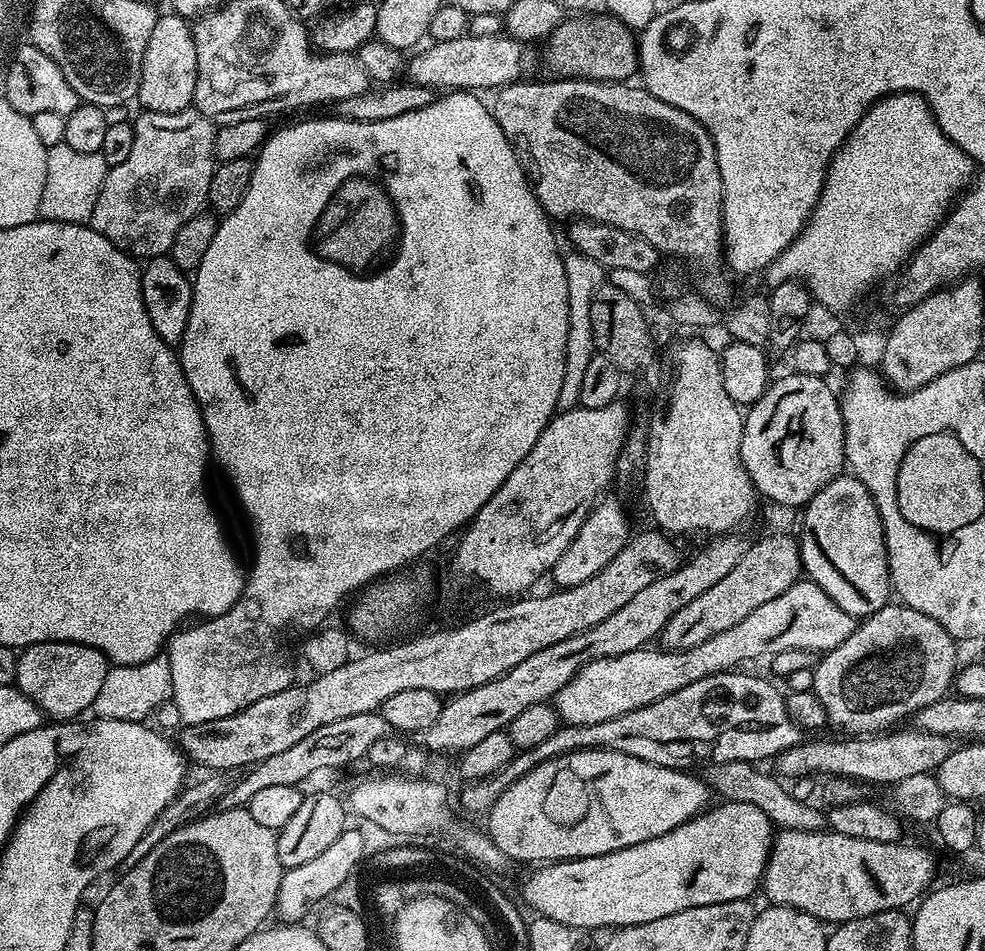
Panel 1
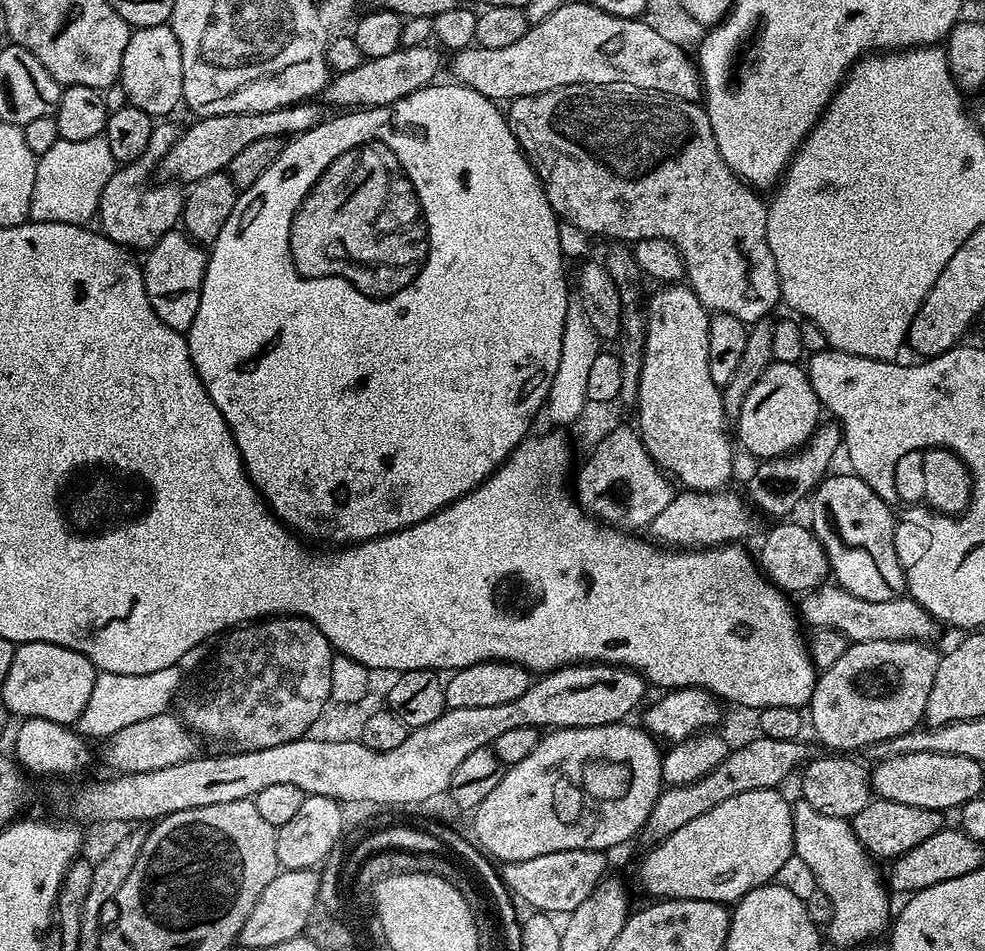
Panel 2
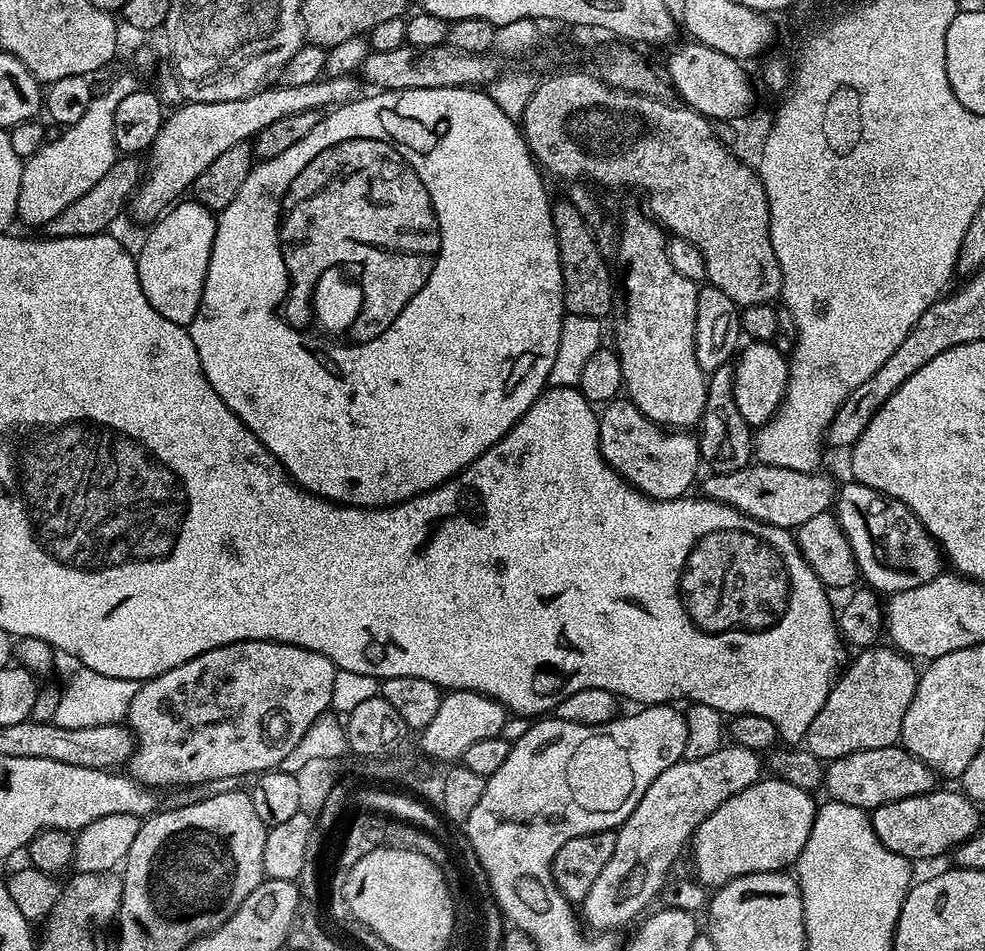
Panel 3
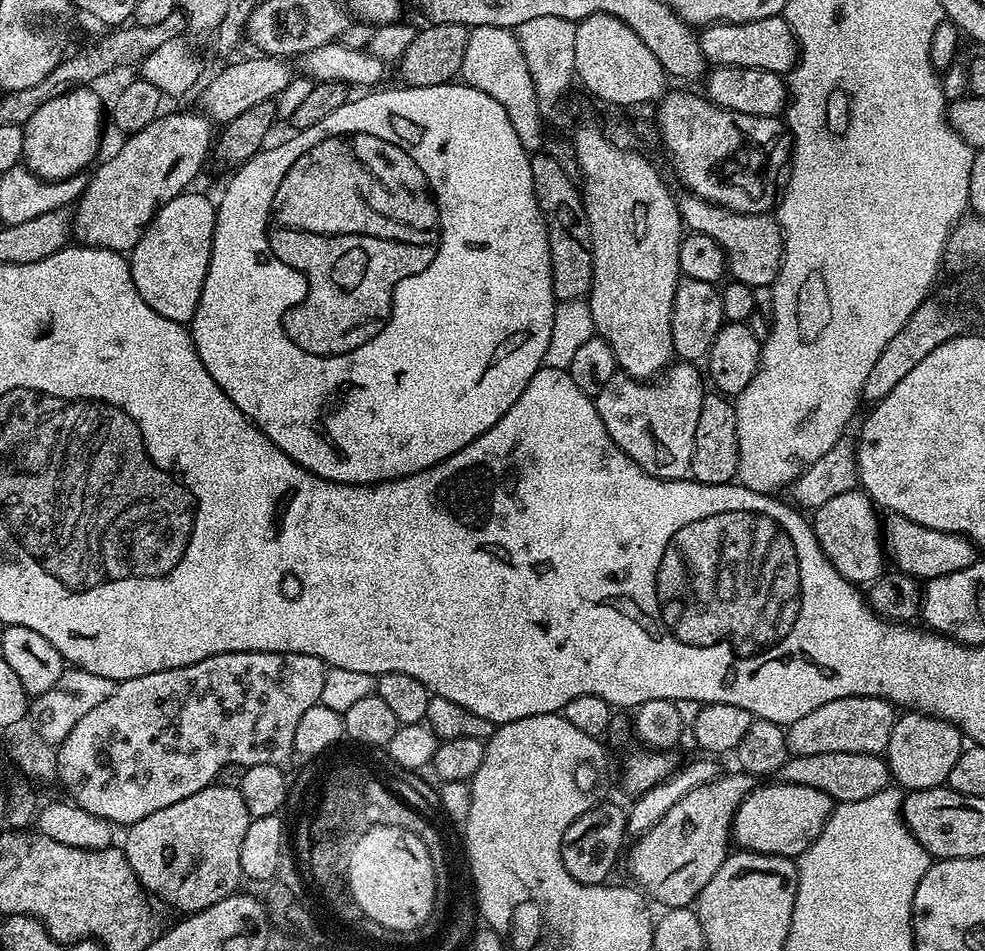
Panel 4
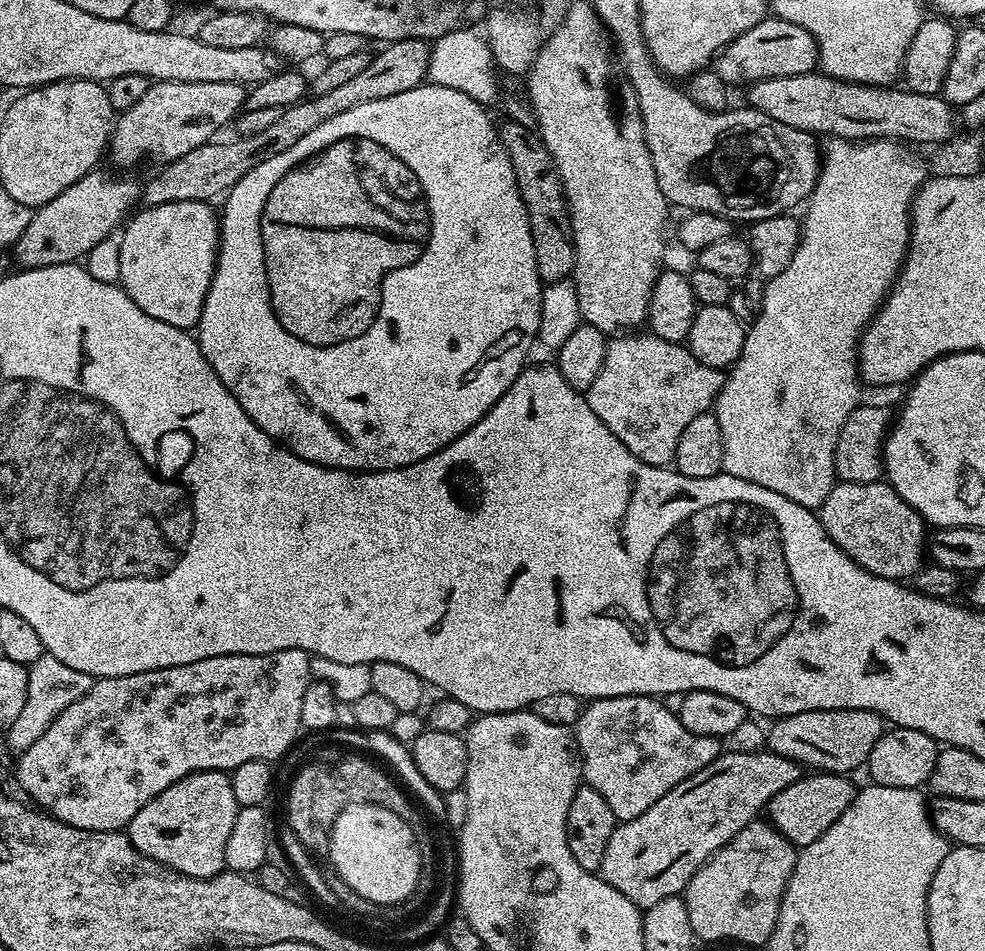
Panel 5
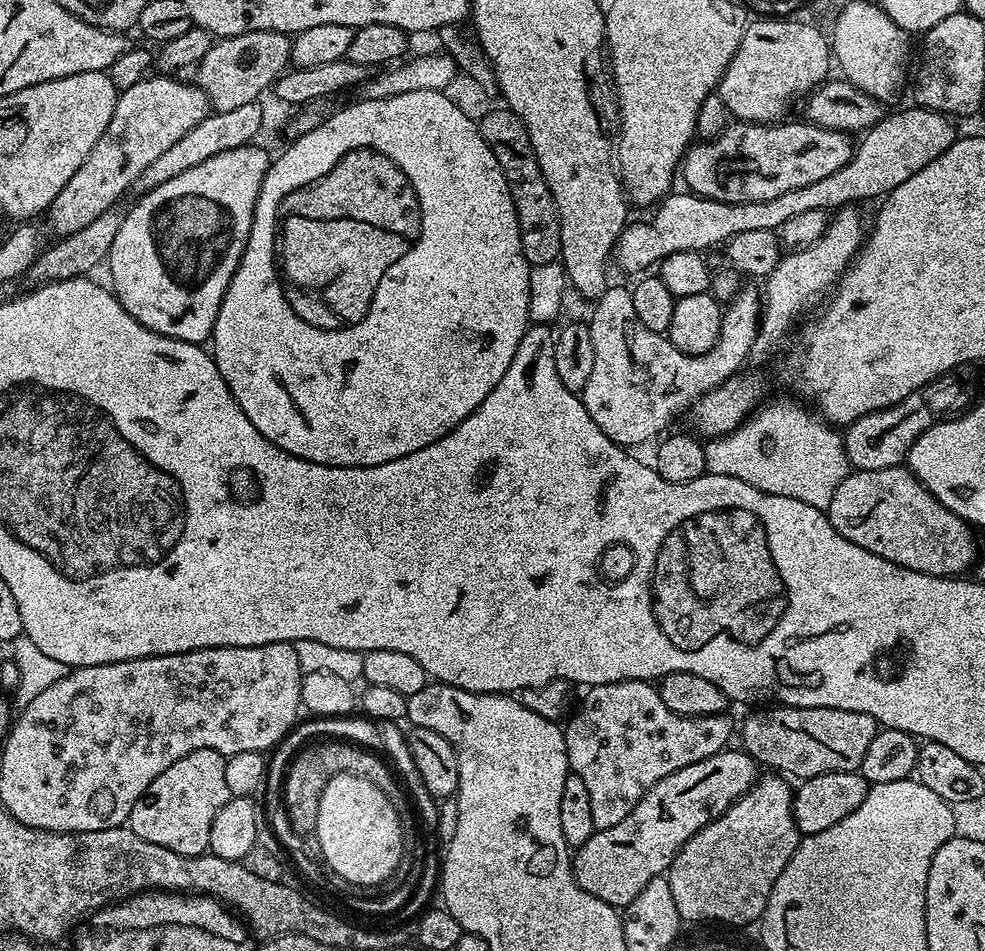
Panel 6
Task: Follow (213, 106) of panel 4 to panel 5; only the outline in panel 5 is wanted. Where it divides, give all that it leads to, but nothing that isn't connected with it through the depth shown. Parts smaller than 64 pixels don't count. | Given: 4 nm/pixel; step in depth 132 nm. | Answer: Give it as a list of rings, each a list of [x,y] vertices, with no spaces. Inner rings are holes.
[[[170,82],[148,85],[146,94],[125,112],[115,117],[110,137],[110,156],[120,170],[132,170],[135,164],[153,156],[159,162],[177,160],[190,150],[209,143],[219,128],[237,119],[244,108],[245,85],[230,82]]]

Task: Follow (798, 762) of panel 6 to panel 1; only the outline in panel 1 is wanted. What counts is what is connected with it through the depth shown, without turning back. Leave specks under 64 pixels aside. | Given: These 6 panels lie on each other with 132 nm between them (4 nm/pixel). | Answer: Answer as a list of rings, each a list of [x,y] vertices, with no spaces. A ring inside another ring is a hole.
[[[889,602],[873,616],[863,617],[854,634],[834,650],[817,659],[812,674],[812,691],[818,702],[826,706],[829,725],[841,728],[844,734],[880,734],[891,729],[899,720],[915,717],[918,710],[949,695],[958,671],[957,641],[934,618],[926,618],[903,602]]]

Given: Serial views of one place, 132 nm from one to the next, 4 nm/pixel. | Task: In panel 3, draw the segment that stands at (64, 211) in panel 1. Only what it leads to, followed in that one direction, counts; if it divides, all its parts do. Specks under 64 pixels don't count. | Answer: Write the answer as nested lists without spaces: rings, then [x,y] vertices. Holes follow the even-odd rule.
[[[120,76],[105,92],[97,91],[86,107],[82,118],[76,124],[65,127],[56,144],[45,143],[34,155],[24,160],[22,170],[22,190],[18,190],[19,223],[43,226],[50,218],[62,214],[70,202],[75,202],[86,194],[105,176],[106,170],[114,166],[118,159],[118,149],[114,142],[114,110],[122,103],[126,94],[138,91],[138,84],[132,76]]]

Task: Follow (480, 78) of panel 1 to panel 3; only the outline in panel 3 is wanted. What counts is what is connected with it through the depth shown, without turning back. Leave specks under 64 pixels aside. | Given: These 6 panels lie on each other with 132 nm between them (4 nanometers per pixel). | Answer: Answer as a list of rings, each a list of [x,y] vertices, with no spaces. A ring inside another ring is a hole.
[[[350,75],[321,78],[306,82],[306,86],[290,86],[282,82],[278,88],[261,87],[230,102],[181,103],[177,112],[167,113],[163,126],[158,130],[158,138],[154,138],[147,153],[146,171],[130,201],[130,216],[132,212],[138,223],[151,225],[191,189],[198,174],[202,174],[218,154],[226,154],[226,150],[235,144],[251,141],[256,133],[270,126],[270,122],[278,122],[278,118],[349,103],[355,97],[352,95],[356,92],[356,80],[355,75]]]

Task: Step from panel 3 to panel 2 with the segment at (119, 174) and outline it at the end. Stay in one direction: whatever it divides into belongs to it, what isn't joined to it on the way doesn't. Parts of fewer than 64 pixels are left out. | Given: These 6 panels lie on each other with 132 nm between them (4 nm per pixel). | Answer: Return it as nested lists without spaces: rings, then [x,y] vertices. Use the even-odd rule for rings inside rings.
[[[301,102],[298,104],[290,104],[287,108],[278,108],[275,106],[265,107],[263,110],[258,112],[239,112],[238,114],[222,114],[221,116],[201,116],[199,118],[193,119],[193,124],[189,126],[188,129],[181,131],[179,135],[176,137],[176,141],[174,142],[174,146],[170,146],[170,150],[168,151],[167,156],[164,157],[163,160],[159,161],[158,164],[158,172],[161,172],[161,177],[167,178],[172,182],[181,182],[180,180],[184,180],[183,182],[191,182],[193,180],[197,180],[198,178],[206,178],[206,174],[214,174],[215,172],[223,172],[228,167],[228,163],[235,158],[240,151],[243,150],[244,147],[250,146],[250,142],[258,142],[258,138],[291,138],[293,136],[301,136],[302,133],[308,132],[314,126],[318,126],[321,120],[325,119],[326,116],[326,108],[323,103],[320,102]]]

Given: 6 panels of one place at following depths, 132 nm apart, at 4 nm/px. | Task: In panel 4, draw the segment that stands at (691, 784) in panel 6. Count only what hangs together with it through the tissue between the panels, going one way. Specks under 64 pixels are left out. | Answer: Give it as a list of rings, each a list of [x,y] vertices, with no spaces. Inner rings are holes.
[[[806,754],[805,756],[792,756],[778,773],[781,781],[789,784],[801,784],[802,786],[814,786],[814,790],[822,790],[830,794],[833,801],[845,804],[846,802],[862,802],[862,798],[870,798],[872,794],[878,794],[890,784],[888,761],[883,755],[874,754]],[[733,771],[729,776],[717,775],[709,784],[690,790],[690,794],[680,798],[650,831],[633,843],[636,845],[628,868],[637,880],[635,883],[653,901],[661,900],[665,909],[689,907],[730,854],[728,844],[732,840],[736,811],[754,787],[751,775]]]

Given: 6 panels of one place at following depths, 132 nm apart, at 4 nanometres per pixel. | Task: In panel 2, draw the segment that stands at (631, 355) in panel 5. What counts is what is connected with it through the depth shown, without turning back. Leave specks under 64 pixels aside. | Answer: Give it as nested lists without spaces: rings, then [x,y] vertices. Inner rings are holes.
[[[635,427],[616,428],[597,442],[596,449],[589,454],[588,461],[581,466],[580,477],[577,480],[575,477],[574,480],[574,492],[580,506],[595,519],[621,530],[636,530],[632,528],[647,529],[652,520],[658,518],[658,514],[662,514],[666,506],[670,506],[674,495],[674,484],[656,465]]]

